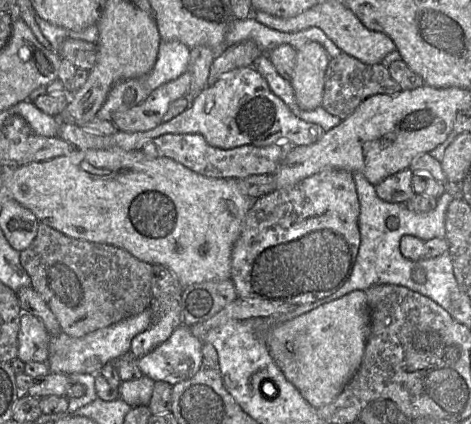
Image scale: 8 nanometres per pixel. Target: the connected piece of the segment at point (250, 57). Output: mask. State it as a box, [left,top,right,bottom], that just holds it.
[207,40,262,86]

